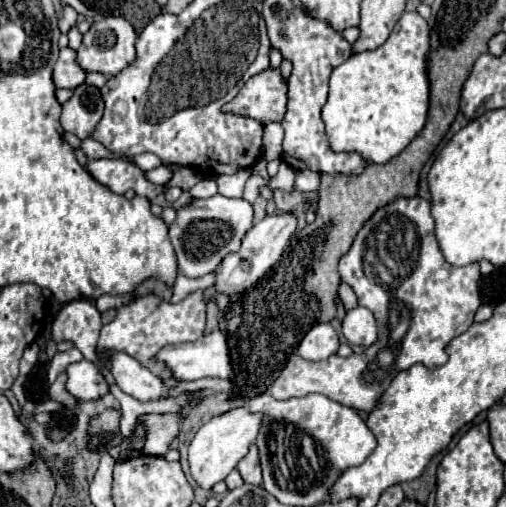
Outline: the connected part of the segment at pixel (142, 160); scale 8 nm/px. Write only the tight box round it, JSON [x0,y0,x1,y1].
[133,153,161,171]

